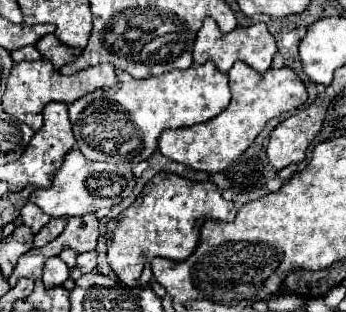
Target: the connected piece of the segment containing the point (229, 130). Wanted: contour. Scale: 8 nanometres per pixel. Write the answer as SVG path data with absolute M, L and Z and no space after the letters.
M235 62L227 74L233 94L231 104L221 112L219 118L209 120L207 124L163 132L159 138L159 150L163 156L193 170L203 170L209 174L221 172L231 160L235 160L253 144L257 134L271 118L277 118L283 112L291 112L307 102L305 84L291 68L269 68L265 74L259 74L245 62Z

